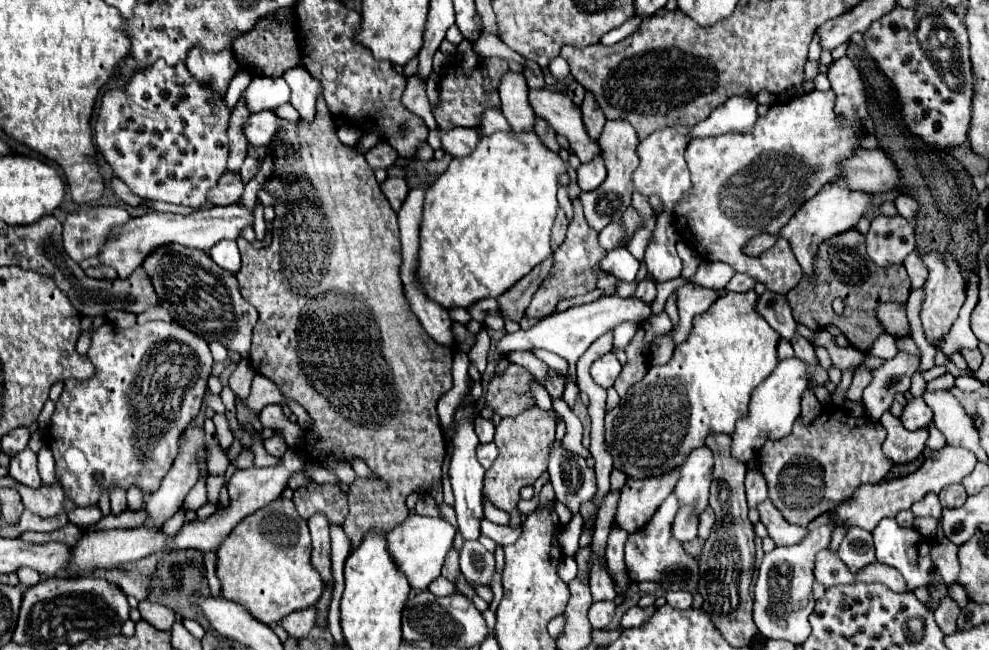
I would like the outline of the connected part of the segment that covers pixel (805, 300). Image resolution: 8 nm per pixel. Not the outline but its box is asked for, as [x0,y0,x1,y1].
[789,228,909,352]

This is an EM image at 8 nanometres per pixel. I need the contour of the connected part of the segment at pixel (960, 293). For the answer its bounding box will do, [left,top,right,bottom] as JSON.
[921,250,965,346]

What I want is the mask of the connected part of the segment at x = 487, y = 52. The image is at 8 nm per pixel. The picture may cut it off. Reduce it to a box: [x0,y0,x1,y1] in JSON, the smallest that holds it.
[473,32,525,64]

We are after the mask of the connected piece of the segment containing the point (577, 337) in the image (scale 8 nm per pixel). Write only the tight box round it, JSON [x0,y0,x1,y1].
[495,294,653,380]

